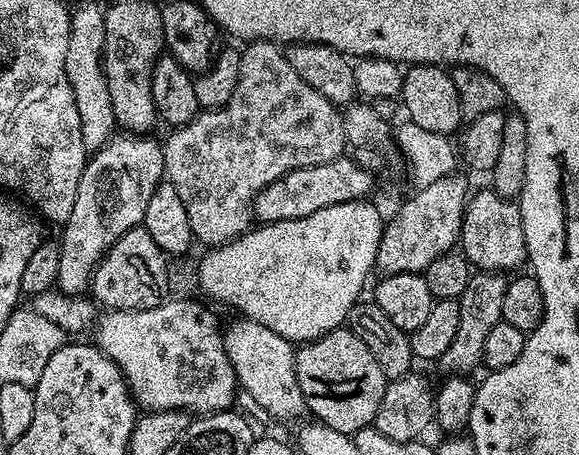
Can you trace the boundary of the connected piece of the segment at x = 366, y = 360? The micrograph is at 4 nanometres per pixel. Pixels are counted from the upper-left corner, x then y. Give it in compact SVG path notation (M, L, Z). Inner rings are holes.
M350 328L331 330L325 336L316 338L314 342L302 343L295 352L295 371L306 409L312 410L315 413L312 415L324 426L354 436L359 430L364 430L366 426L374 423L389 379L381 372L377 360L373 360L373 352L369 352L369 348L361 344L359 337Z

